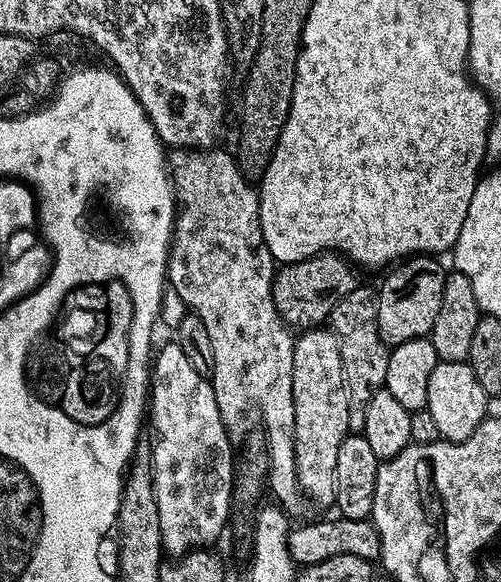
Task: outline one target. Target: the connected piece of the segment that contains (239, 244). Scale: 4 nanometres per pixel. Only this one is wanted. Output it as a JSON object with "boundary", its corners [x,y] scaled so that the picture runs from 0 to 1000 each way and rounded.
{"boundary":[[[417,253],[411,256],[343,256],[333,265],[339,285],[339,302],[347,320],[347,347],[351,352],[351,378],[343,390],[335,447],[331,450],[331,483],[347,500],[369,517],[373,529],[411,560],[411,576],[419,576],[419,591],[427,603],[427,637],[419,644],[427,686],[435,686],[435,706],[443,713],[447,727],[455,734],[467,732],[469,723],[485,720],[493,710],[513,703],[519,708],[519,723],[527,729],[531,746],[531,770],[535,775],[535,823],[531,828],[539,847],[551,852],[549,866],[575,883],[577,890],[599,892],[611,869],[607,845],[599,842],[591,797],[587,796],[587,672],[583,653],[587,651],[587,572],[569,558],[547,524],[543,505],[543,479],[547,471],[547,450],[539,431],[531,424],[531,411],[523,404],[523,383],[519,381],[519,335],[509,316],[485,304],[477,292],[469,268],[441,253]]]}

